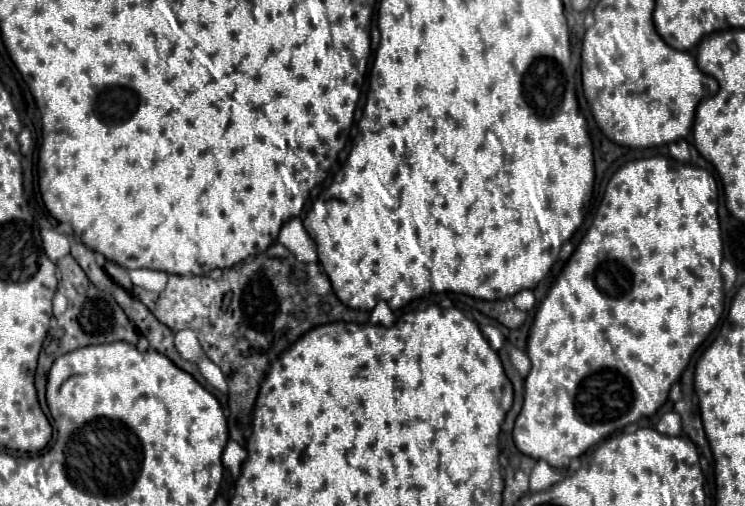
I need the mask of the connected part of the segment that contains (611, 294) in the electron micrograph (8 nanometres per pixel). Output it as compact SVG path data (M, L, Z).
M671 157L623 165L609 179L591 229L537 309L527 341L531 371L525 379L523 411L513 427L517 449L553 467L569 467L571 459L615 429L653 415L723 313L721 259L713 175Z

